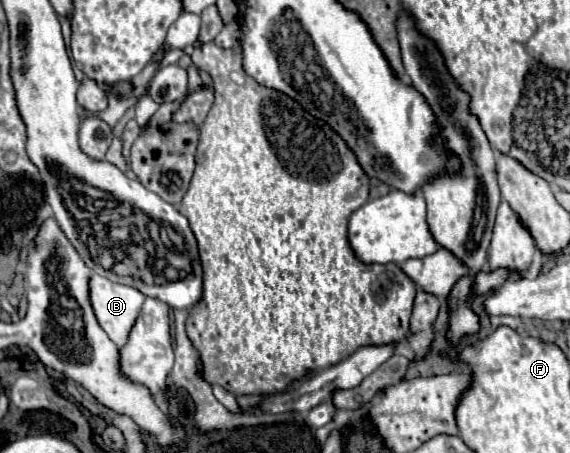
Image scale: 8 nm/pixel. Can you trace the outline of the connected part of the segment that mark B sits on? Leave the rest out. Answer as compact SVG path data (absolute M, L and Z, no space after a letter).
M95 274L89 282L89 298L99 326L117 346L123 346L145 296L131 286Z

